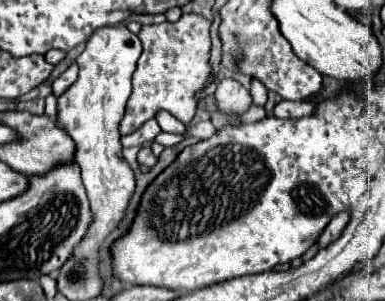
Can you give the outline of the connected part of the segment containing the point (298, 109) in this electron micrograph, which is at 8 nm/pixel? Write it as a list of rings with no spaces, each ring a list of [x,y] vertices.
[[[283,100],[275,106],[275,116],[277,118],[303,118],[315,114],[317,106],[313,102],[289,102]]]

